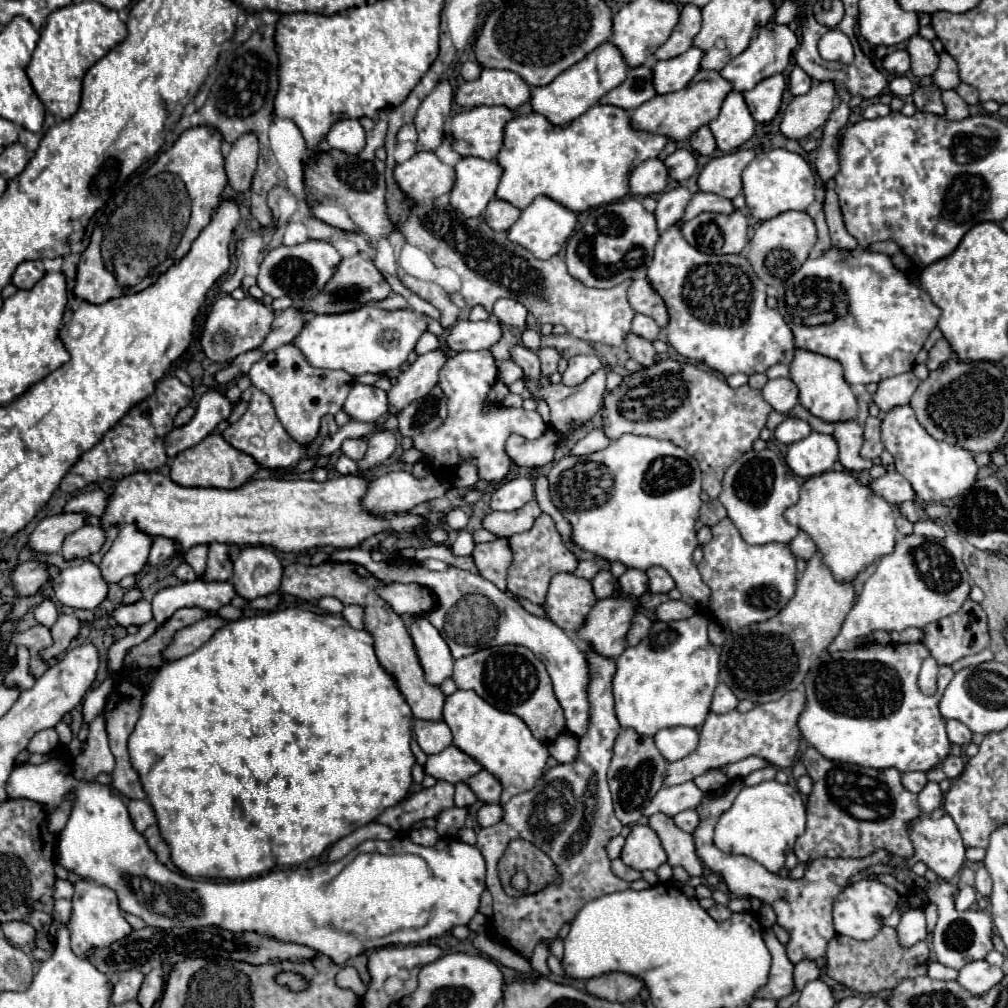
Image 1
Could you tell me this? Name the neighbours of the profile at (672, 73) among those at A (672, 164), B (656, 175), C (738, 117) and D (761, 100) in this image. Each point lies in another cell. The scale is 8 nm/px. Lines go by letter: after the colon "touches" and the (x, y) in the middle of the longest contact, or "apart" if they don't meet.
A: apart
B: apart
C: apart
D: apart

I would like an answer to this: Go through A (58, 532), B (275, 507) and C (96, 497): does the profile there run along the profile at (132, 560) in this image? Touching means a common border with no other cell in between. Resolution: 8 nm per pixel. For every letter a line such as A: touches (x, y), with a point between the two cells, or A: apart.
A: apart
B: touches (137, 529)
C: apart

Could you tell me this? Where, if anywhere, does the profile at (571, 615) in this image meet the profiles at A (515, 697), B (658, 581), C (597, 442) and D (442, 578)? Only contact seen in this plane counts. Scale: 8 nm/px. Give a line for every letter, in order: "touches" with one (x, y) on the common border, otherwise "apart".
A: apart
B: apart
C: apart
D: touches (559, 627)

